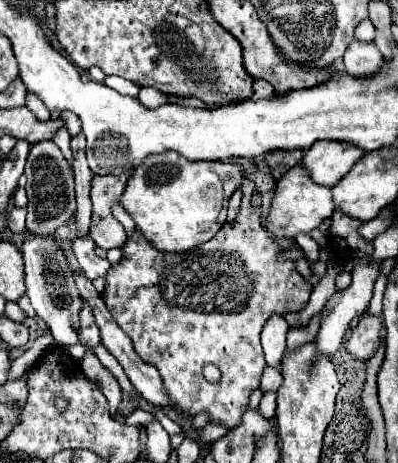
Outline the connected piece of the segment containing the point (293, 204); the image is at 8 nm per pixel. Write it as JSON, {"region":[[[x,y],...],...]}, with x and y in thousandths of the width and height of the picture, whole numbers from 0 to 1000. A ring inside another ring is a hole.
{"region":[[[751,354],[736,359],[706,389],[696,393],[676,462],[666,475],[666,497],[686,514],[741,514],[756,501],[781,501],[807,484],[807,475],[827,471],[842,454],[842,441],[832,432],[832,406],[796,402],[776,376],[766,376],[766,363]]]}

